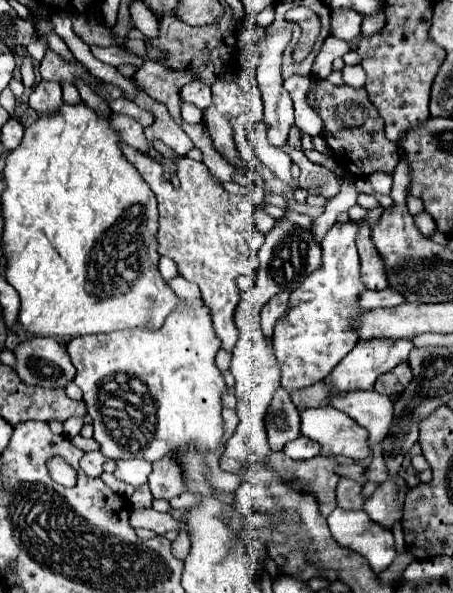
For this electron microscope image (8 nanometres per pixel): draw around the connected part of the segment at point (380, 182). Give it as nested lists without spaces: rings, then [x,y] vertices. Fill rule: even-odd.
[[[375,171],[375,175],[369,175],[369,181],[377,193],[383,193],[383,195],[391,193],[391,177],[385,175],[383,171]]]

